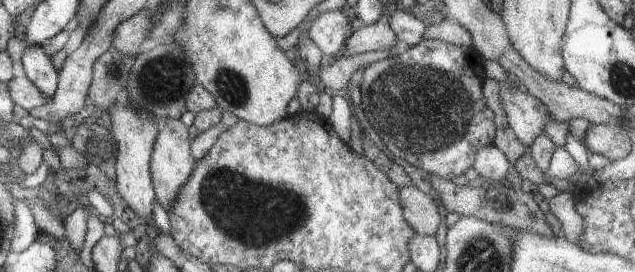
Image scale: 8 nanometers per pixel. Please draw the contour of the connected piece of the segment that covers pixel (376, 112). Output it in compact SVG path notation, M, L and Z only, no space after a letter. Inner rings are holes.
M439 39L420 40L398 55L367 66L361 82L364 114L391 154L407 160L421 173L451 180L471 168L481 148L493 144L496 137L496 124L483 114L488 106L482 92L483 72L483 56L474 47L457 46Z

